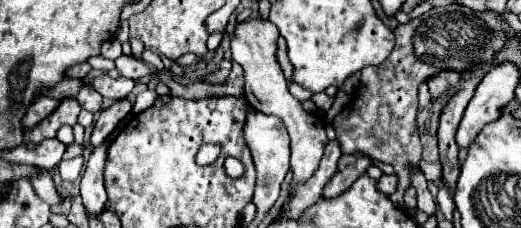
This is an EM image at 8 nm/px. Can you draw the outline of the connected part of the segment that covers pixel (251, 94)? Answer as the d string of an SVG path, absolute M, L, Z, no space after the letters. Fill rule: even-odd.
M255 17L251 21L237 23L235 37L231 39L231 53L233 53L233 61L237 61L245 69L245 99L247 99L247 103L265 115L277 115L289 131L291 171L293 171L289 189L295 189L295 187L303 185L303 181L307 181L315 173L329 139L325 135L323 119L319 119L319 117L315 119L315 115L307 113L301 107L301 103L289 93L287 79L275 59L277 37L279 37L279 29L275 29L275 25L269 19Z

